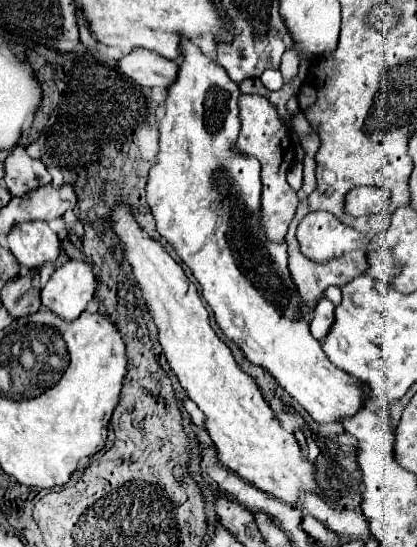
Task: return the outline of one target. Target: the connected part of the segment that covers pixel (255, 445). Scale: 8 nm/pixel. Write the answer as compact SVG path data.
M125 203L113 211L113 231L125 245L125 259L131 263L145 305L159 327L159 341L173 373L179 377L187 397L193 399L207 417L205 425L217 445L219 461L241 479L289 505L301 505L303 493L323 497L323 489L313 483L317 465L307 459L295 435L281 427L269 403L263 399L263 391L253 377L241 371L231 349L217 337L209 325L209 311L181 265L161 243L143 235L131 207Z

